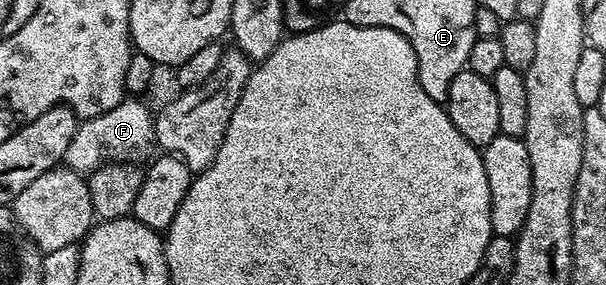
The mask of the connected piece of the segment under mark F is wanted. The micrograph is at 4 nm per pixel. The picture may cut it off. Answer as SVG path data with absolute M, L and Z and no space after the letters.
M126 99L118 103L118 107L106 111L106 115L81 120L77 124L74 139L70 139L70 147L66 151L63 164L75 173L87 175L99 169L101 165L136 159L132 157L140 157L148 148L153 148L156 140L154 113L140 101L143 100Z

